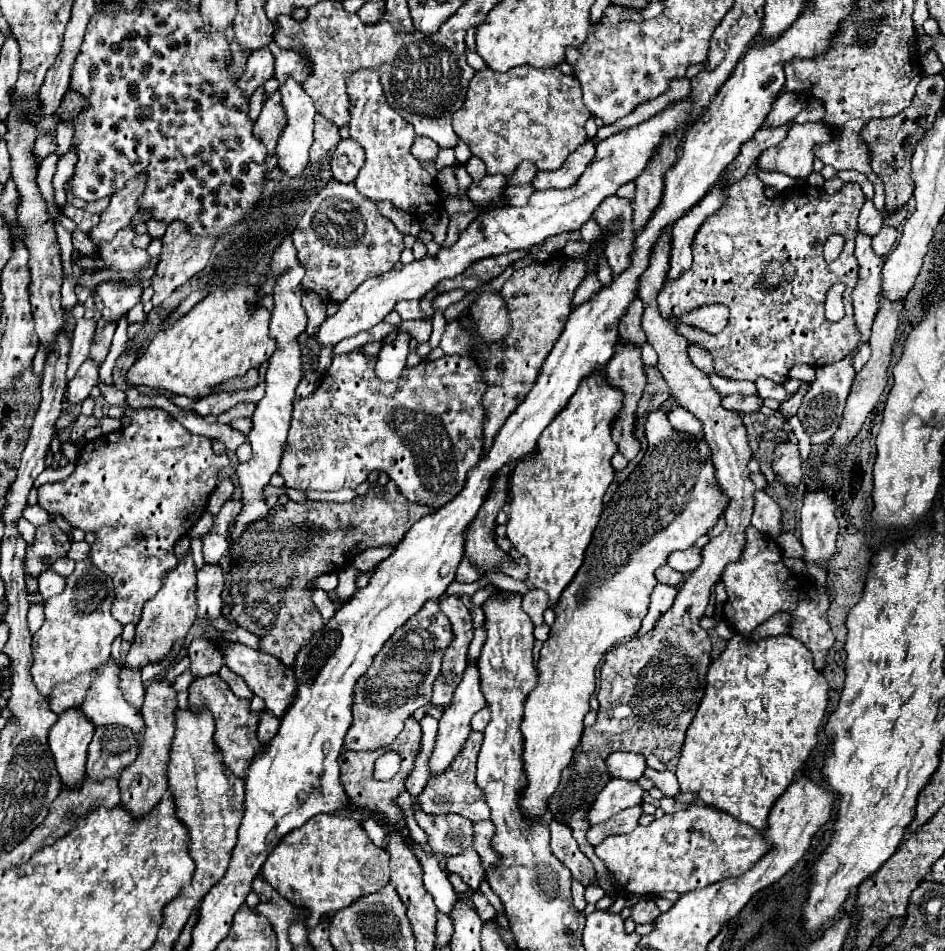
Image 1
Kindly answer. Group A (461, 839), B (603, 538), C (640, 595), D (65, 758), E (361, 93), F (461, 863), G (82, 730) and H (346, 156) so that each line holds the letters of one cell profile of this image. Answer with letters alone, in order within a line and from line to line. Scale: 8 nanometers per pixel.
A
B C
D G
E
F
H

